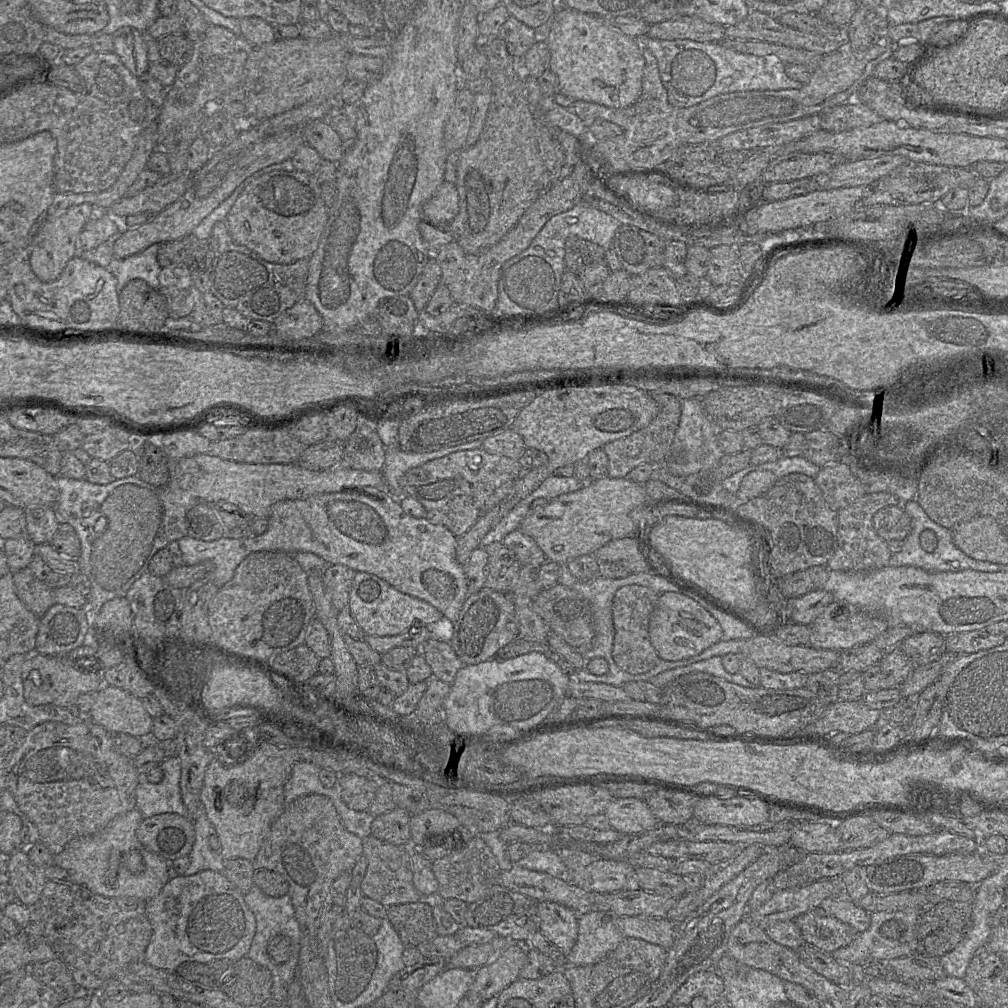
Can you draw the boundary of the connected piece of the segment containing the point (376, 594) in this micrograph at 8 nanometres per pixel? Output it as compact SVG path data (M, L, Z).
M356 572L349 595L348 609L366 636L395 636L413 626L426 626L443 618L431 604L404 594L385 580L367 572Z

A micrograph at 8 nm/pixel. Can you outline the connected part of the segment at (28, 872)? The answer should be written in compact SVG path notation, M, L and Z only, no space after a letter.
M26 849L11 855L7 875L16 894L16 901L32 908L42 895L47 882L46 867L34 865Z

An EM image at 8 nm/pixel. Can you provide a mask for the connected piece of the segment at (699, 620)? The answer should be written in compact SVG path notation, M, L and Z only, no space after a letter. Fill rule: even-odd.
M664 592L659 595L650 616L649 638L661 659L677 661L690 658L719 642L721 637L721 625L697 601L677 592Z

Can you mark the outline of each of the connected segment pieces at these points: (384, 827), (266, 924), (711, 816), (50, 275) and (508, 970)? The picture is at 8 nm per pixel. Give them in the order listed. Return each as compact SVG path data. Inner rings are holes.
M395 807L392 811L378 815L371 825L371 835L394 845L408 845L410 843L411 814Z
M252 885L249 891L244 895L244 901L248 908L253 912L256 920L256 930L247 957L253 961L262 964L271 972L272 977L278 975L279 969L268 954L268 942L272 936L278 933L287 935L291 940L291 953L300 954L301 949L301 931L299 923L295 916L294 906L289 894L283 896L272 897L264 894L259 887Z
M698 797L694 818L708 825L753 826L770 818L771 807L753 797Z
M83 203L71 206L57 216L44 216L41 219L32 238L29 256L31 269L40 281L52 282L56 280L69 260L77 255L77 238L95 213L96 208L93 205Z
M511 943L492 962L476 970L471 988L483 1001L497 996L519 979L528 954L524 944Z

